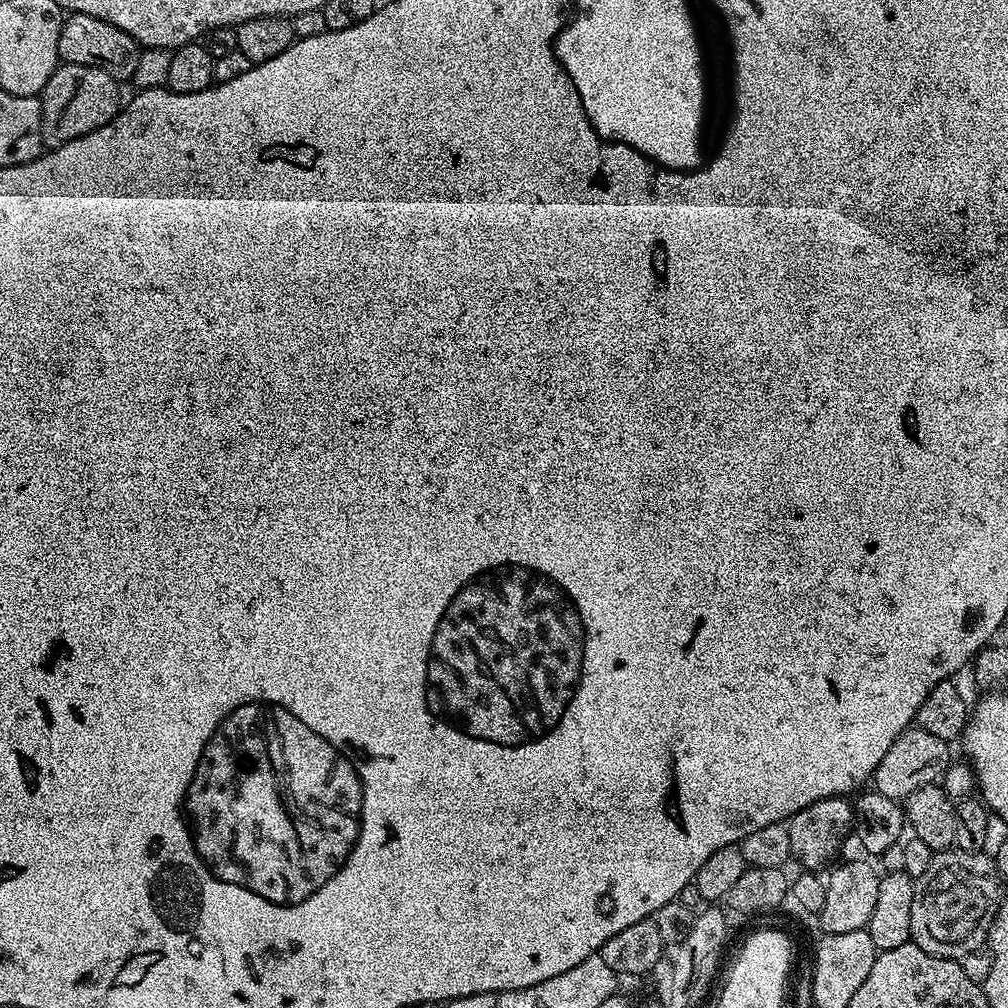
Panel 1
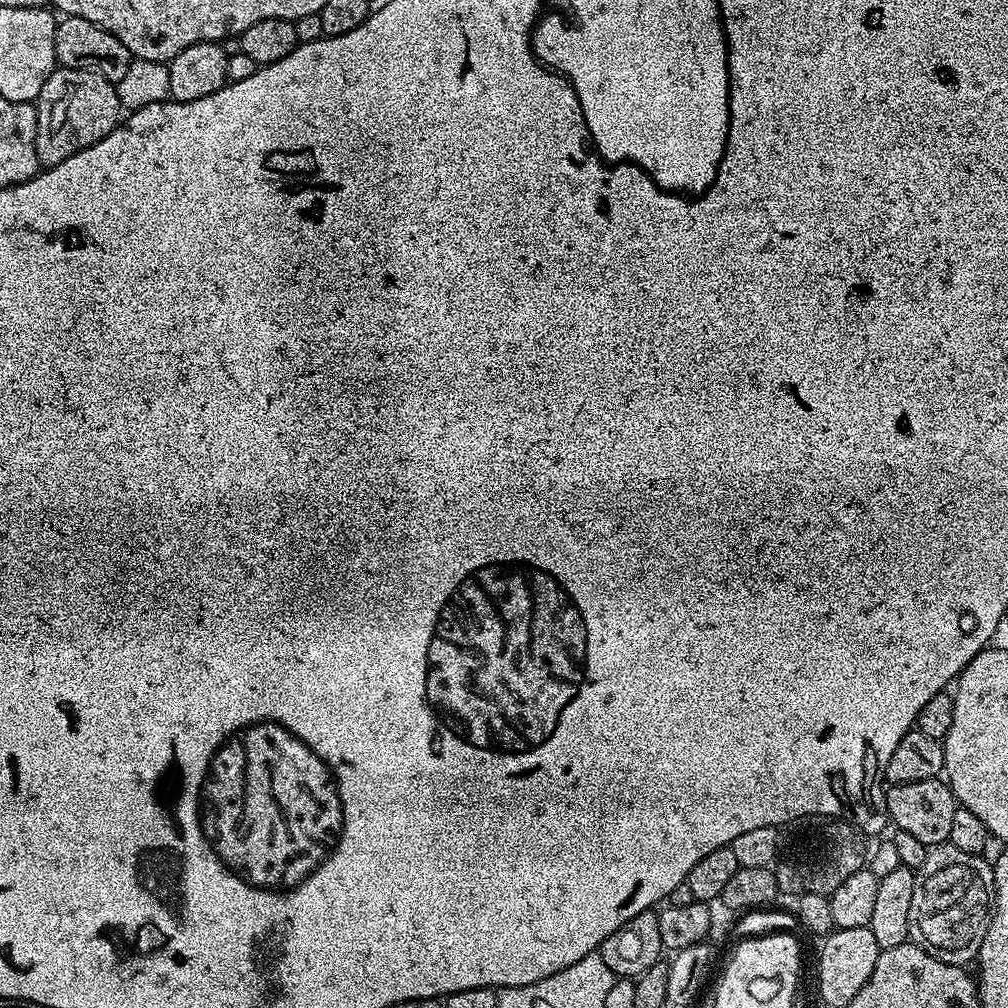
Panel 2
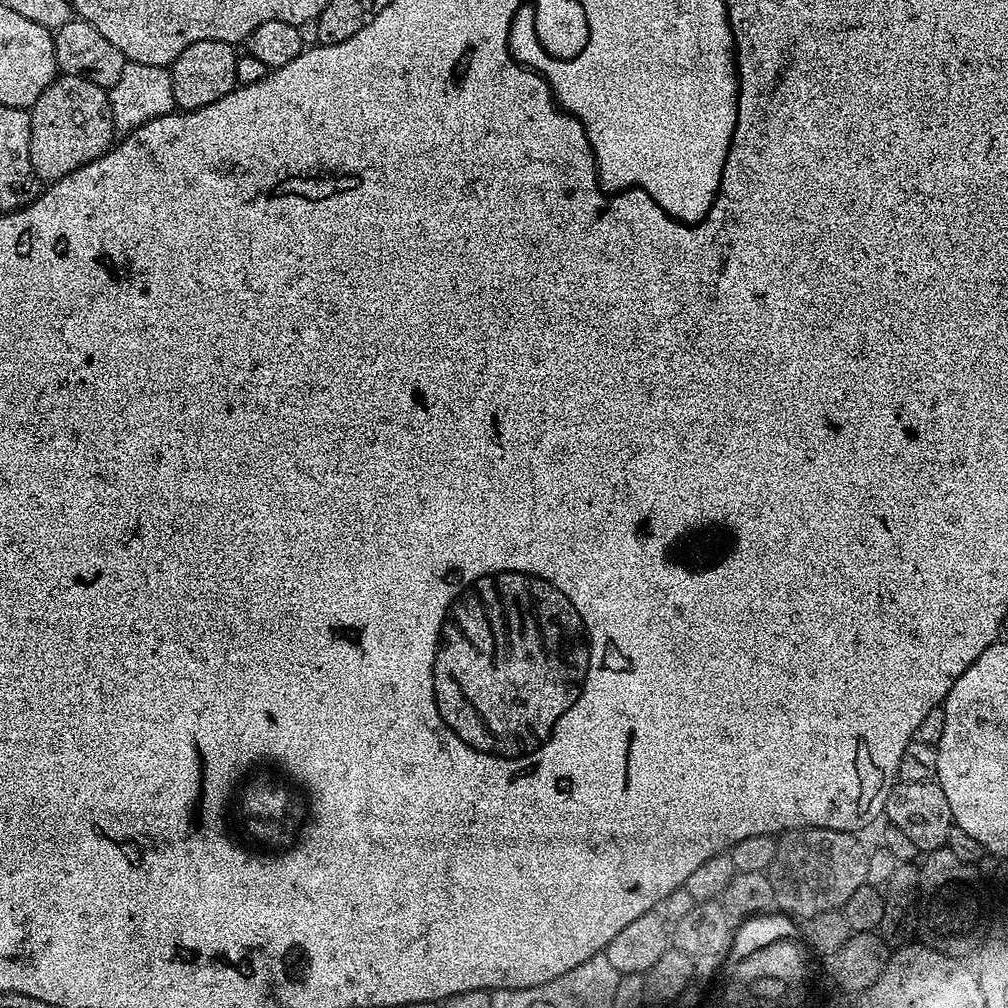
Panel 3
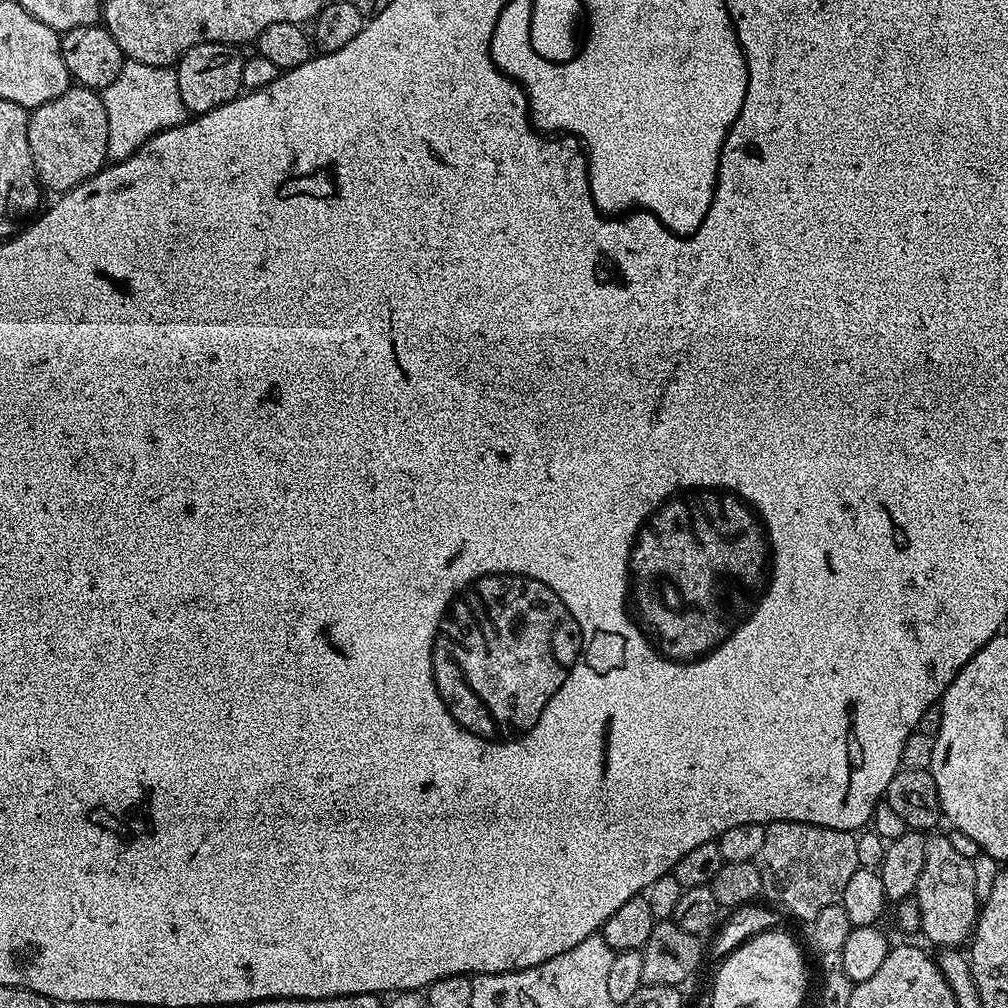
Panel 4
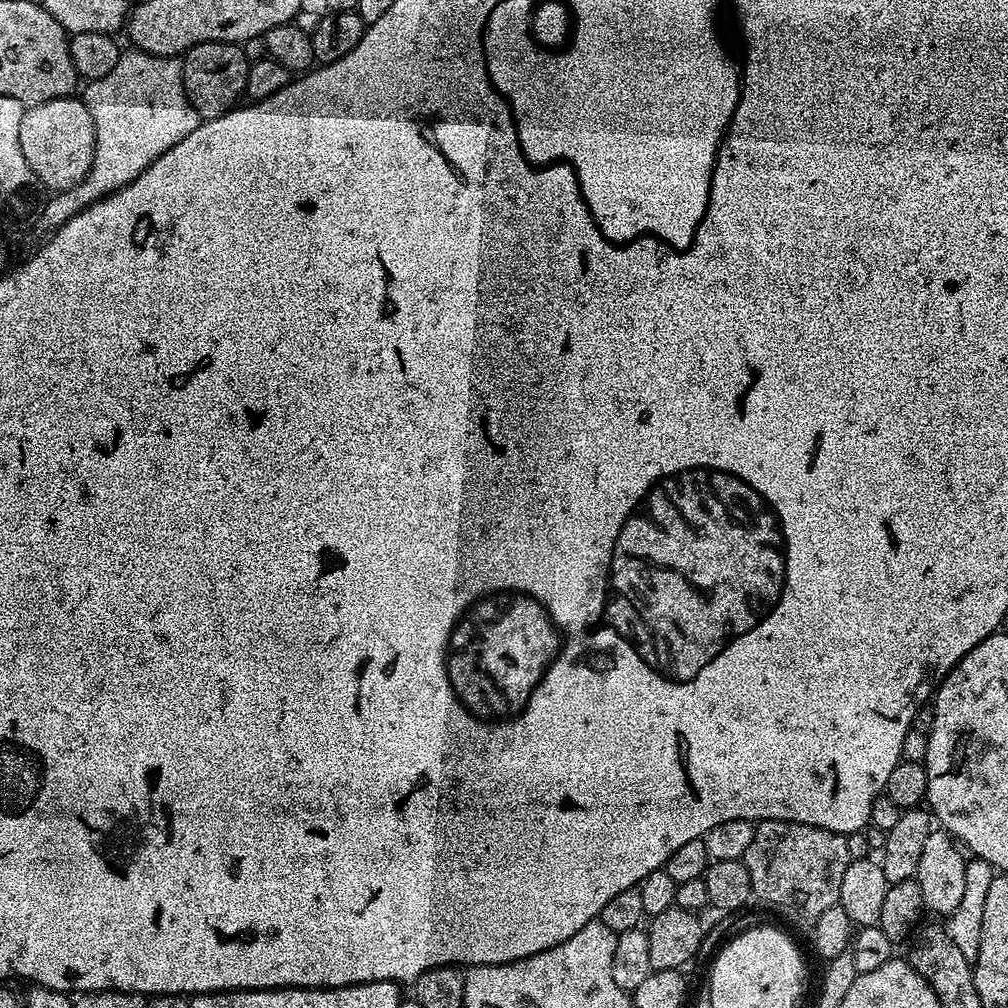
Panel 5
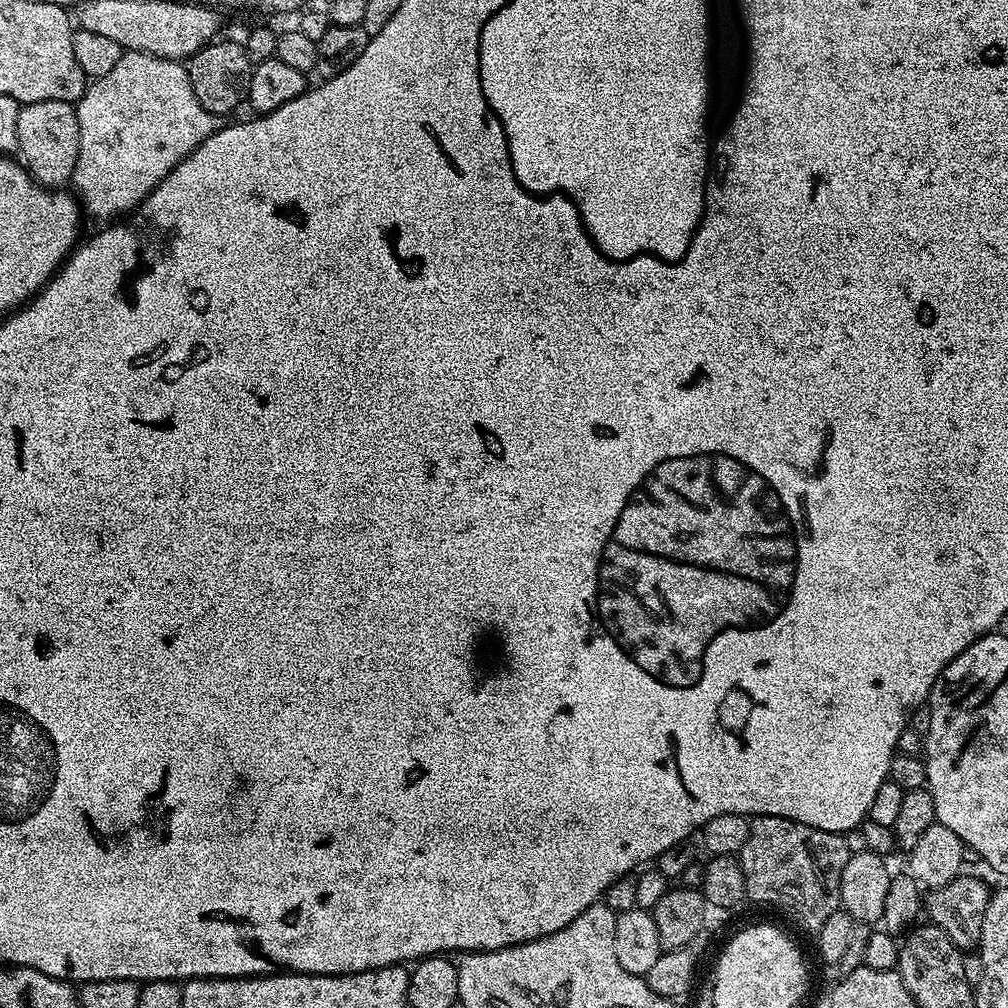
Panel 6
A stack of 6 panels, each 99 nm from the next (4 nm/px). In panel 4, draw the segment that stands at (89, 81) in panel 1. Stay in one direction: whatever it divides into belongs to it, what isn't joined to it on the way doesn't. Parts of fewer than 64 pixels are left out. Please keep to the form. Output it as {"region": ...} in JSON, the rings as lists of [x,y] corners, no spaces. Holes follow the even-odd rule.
{"region":[[[69,86],[65,92],[58,94],[58,98],[31,109],[28,117],[28,141],[30,158],[34,158],[36,178],[47,191],[49,188],[50,191],[56,192],[55,194],[63,194],[74,186],[86,182],[109,163],[108,127],[103,95],[94,88]]]}

